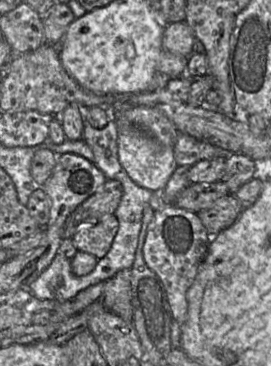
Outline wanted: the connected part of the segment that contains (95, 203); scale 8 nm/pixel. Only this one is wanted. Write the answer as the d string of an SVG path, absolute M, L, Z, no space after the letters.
M107 179L94 194L79 204L68 216L62 231L62 239L71 238L86 222L114 213L121 197L121 183L118 180Z

